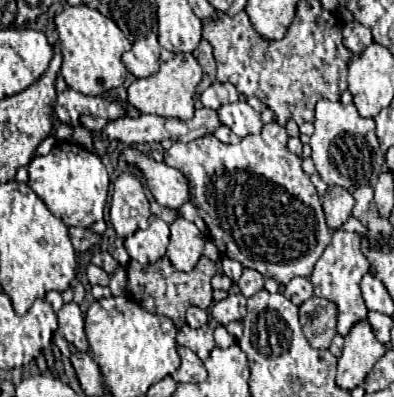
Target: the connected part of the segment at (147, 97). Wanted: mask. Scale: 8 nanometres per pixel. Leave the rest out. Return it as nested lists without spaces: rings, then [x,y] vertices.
[[[175,54],[173,60],[167,60],[161,64],[161,70],[149,78],[135,80],[127,88],[127,100],[135,108],[139,108],[143,114],[157,114],[165,118],[179,118],[189,120],[193,116],[193,92],[197,84],[203,78],[203,68],[195,60],[193,54]]]

